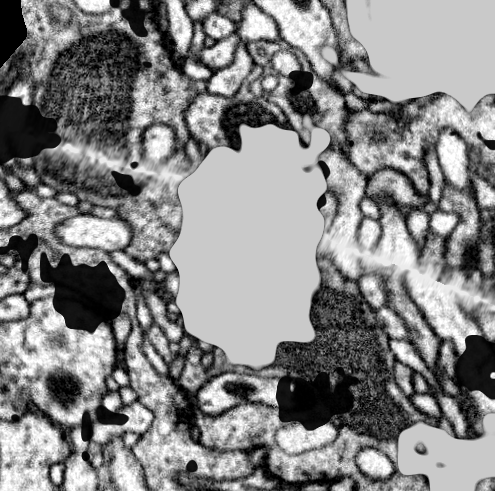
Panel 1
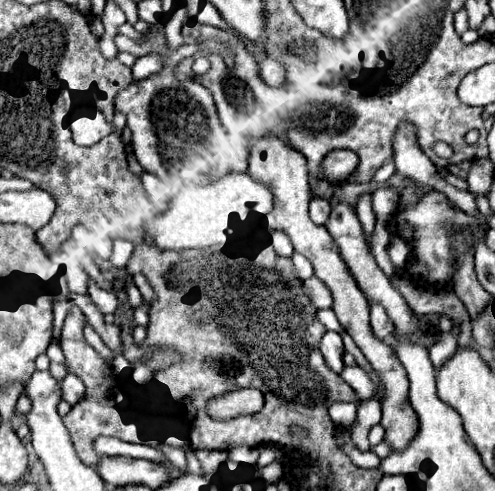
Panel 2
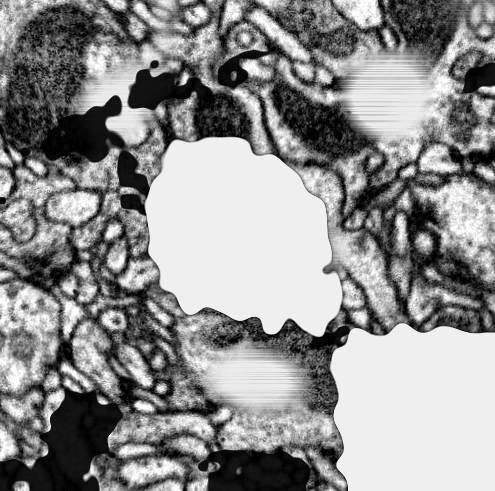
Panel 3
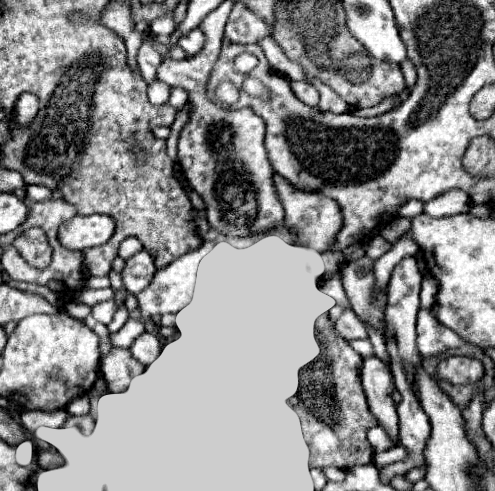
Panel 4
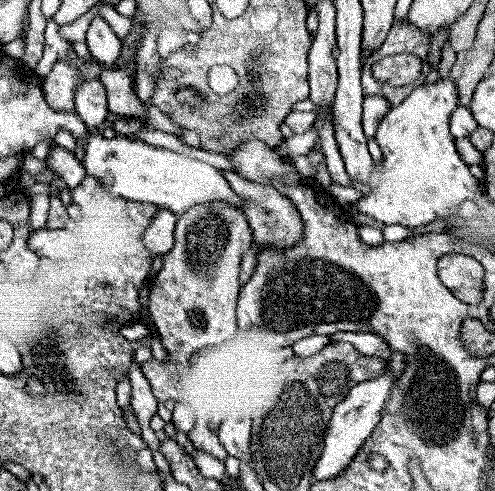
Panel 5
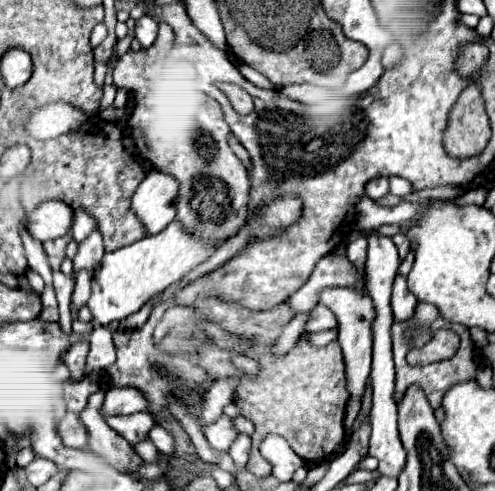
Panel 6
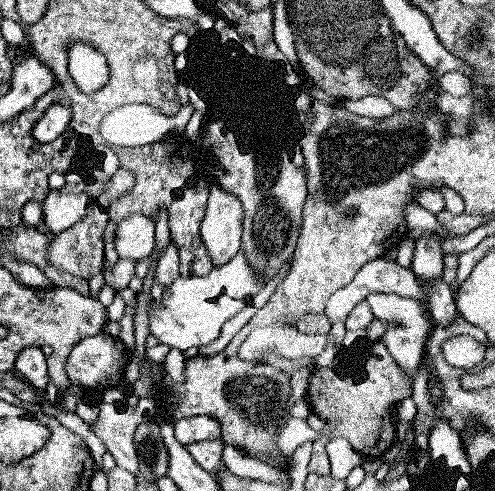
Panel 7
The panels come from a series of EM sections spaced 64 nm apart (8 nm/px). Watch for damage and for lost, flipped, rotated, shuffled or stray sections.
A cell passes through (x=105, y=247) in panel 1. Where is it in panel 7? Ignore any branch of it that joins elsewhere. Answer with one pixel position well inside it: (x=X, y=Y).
(x=137, y=238)

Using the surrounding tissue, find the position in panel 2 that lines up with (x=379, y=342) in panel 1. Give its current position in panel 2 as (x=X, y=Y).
(x=310, y=312)

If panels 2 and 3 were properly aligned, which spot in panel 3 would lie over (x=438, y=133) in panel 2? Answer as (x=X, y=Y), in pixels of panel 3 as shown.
(x=456, y=123)

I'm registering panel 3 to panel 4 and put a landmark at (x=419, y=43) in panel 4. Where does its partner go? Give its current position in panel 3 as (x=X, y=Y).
(x=402, y=10)

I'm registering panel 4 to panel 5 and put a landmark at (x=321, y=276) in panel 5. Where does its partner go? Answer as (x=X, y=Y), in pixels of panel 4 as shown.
(x=349, y=173)

